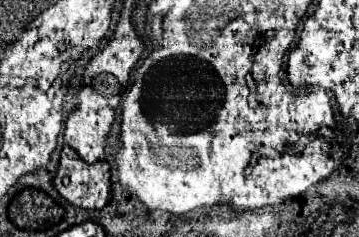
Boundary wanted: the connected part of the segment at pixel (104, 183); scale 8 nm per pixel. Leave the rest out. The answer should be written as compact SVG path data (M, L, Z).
M65 145L59 167L53 175L53 187L75 207L101 209L111 197L109 165L105 161L89 165L81 161L69 145Z

